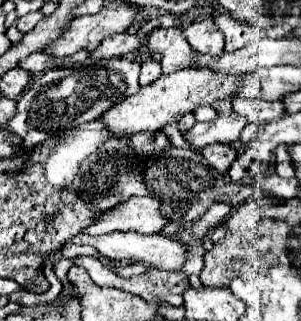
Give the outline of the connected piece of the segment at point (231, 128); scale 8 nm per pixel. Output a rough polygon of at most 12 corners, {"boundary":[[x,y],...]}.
{"boundary":[[219,114],[213,122],[197,122],[183,138],[201,150],[215,142],[237,140],[245,118]]}

